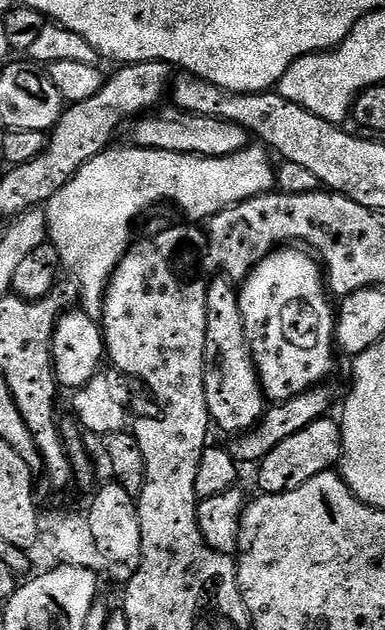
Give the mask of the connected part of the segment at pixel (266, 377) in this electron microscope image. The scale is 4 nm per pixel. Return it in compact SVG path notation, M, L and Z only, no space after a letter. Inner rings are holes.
M303 248L272 249L251 269L250 276L243 279L238 291L241 316L245 320L245 336L251 343L251 355L255 370L259 373L259 386L263 389L264 399L271 404L293 400L293 396L301 396L305 391L326 383L337 359L337 310L325 285L325 274L320 263Z

